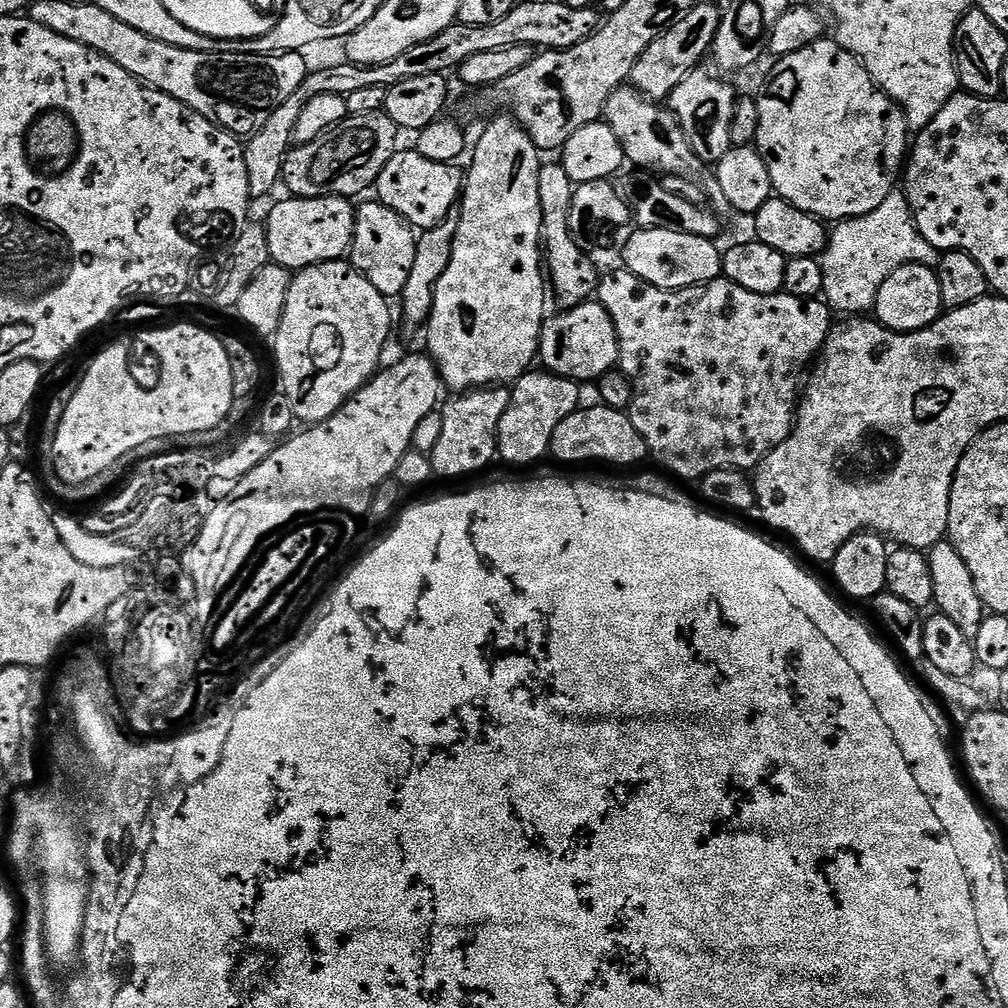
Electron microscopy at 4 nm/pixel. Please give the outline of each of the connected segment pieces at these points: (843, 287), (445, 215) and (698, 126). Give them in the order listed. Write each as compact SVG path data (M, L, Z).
M906 206L892 207L879 207L870 214L839 221L831 229L828 245L819 261L823 276L822 296L835 313L858 316L873 311L882 282L902 265L936 267L940 264L940 250L923 238L913 220L913 212Z
M398 150L390 162L386 162L382 174L376 179L374 192L380 195L377 196L379 203L394 209L413 229L434 228L453 215L462 195L466 176L458 169L456 164L434 162L415 150Z
M707 67L695 68L678 86L674 86L671 96L668 97L667 107L676 115L676 120L682 126L685 138L690 142L694 154L702 158L705 164L714 166L727 154L732 147L730 138L730 122L734 118L734 106L738 99L730 85L719 75L711 76Z

